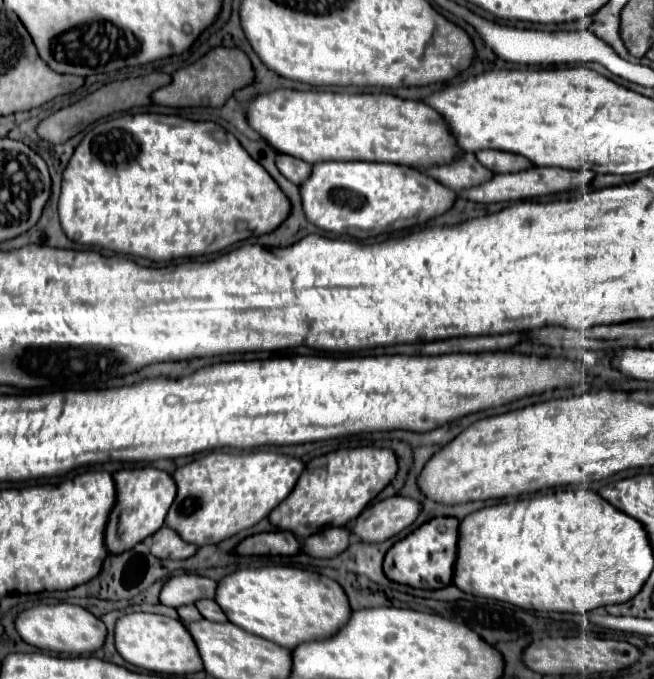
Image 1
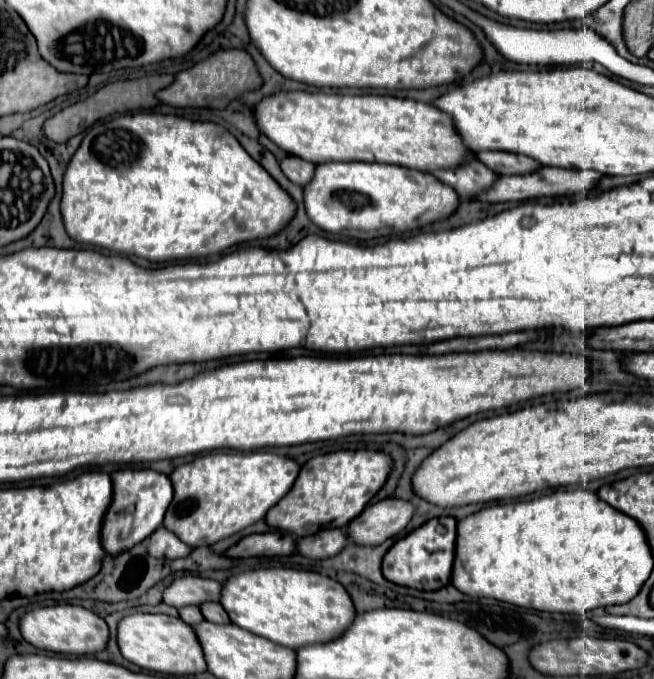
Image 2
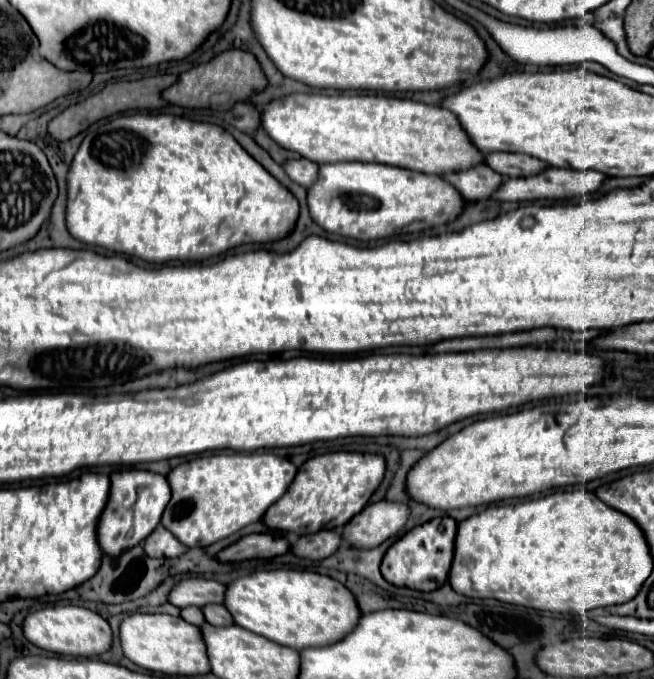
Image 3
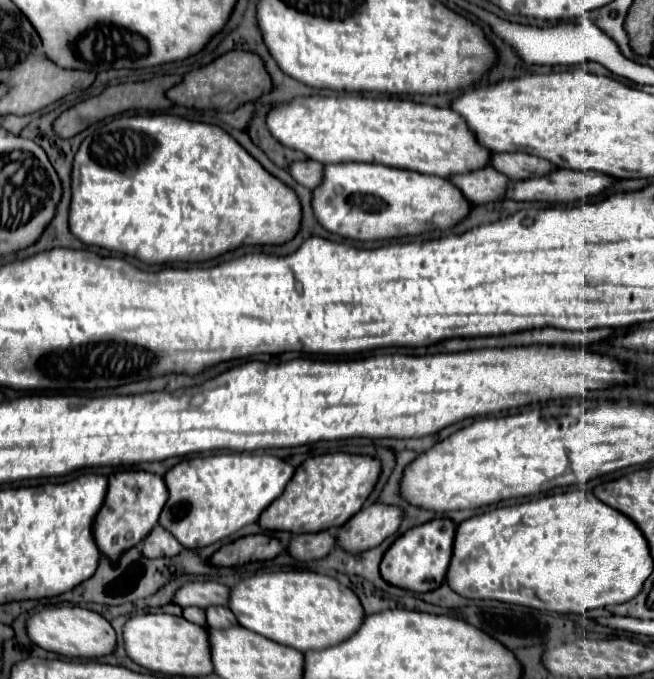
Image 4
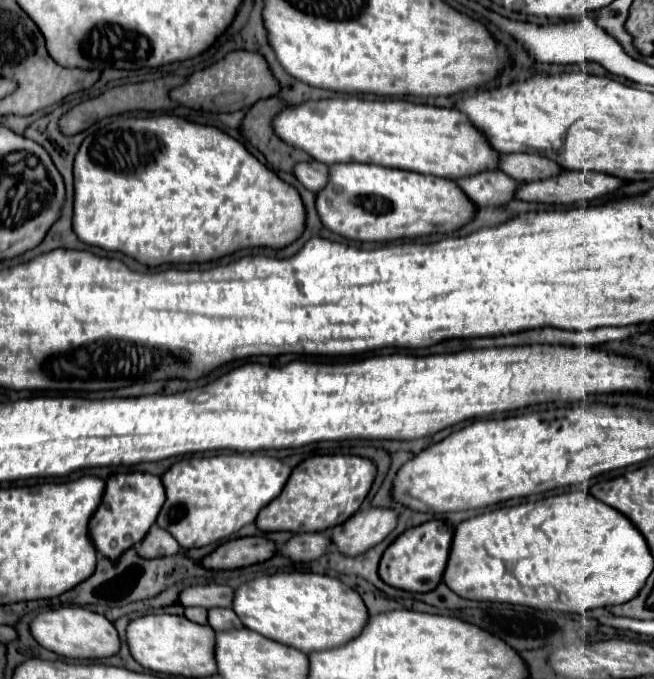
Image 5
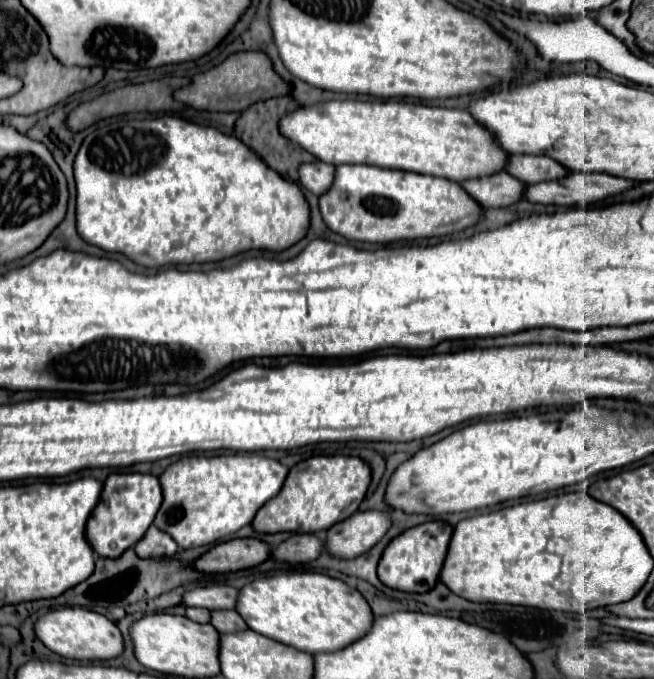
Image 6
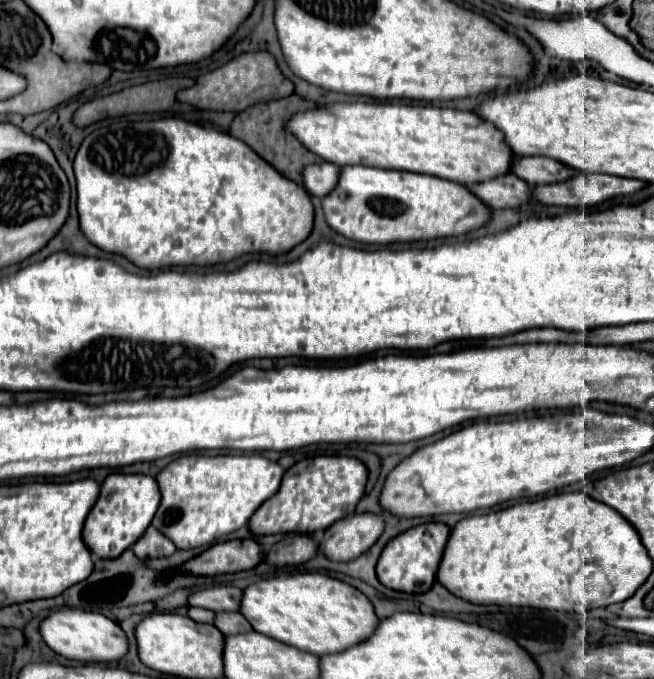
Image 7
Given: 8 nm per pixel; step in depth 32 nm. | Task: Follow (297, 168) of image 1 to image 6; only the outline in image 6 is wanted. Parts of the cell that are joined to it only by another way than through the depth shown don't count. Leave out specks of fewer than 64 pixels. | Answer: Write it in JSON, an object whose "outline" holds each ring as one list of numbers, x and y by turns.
{"outline":[[312,162,312,164,302,164,300,166,300,182,306,190,312,194,328,192,328,184,332,184,332,172,336,166,326,164,326,162]]}

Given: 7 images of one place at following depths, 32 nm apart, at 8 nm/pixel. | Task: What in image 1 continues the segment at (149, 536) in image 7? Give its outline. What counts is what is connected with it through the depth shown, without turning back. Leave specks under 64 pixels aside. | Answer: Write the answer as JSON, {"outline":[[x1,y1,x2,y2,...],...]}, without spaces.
{"outline":[[162,526,152,538,150,538,150,552,156,558,172,558,172,560,182,560,190,558,196,552,196,546,184,542,174,530]]}

